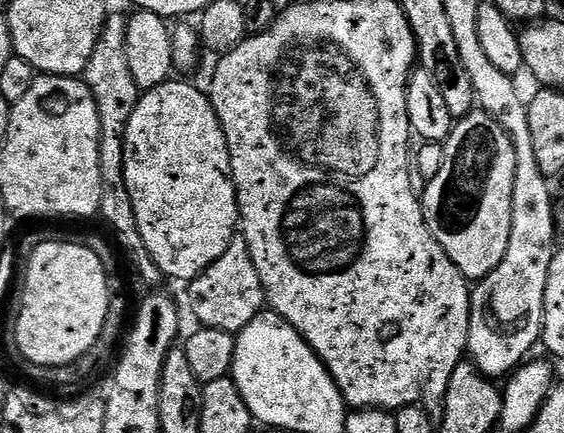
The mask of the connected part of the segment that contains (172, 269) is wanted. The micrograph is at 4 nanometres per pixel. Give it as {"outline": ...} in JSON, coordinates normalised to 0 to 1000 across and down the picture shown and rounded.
{"outline":[[[300,185],[248,224],[236,268],[229,268],[218,316],[218,395],[236,462],[236,490],[254,561],[278,619],[298,644],[337,656],[378,600],[385,600],[420,547],[424,464],[410,413],[410,363],[399,305],[385,277],[372,224],[332,189]]]}

